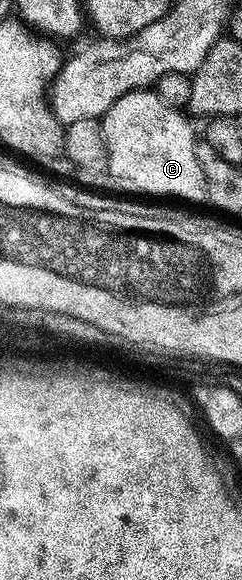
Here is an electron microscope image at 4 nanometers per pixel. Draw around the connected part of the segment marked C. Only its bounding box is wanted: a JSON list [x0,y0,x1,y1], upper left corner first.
[101,88,206,203]

